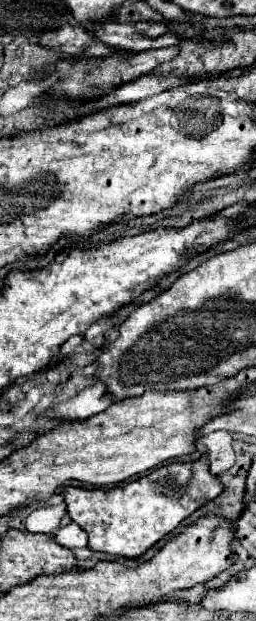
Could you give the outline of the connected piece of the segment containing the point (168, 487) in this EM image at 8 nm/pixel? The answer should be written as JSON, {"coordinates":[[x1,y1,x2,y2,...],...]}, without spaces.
{"coordinates":[[201,457,191,463,191,475,177,479,177,463,161,467,149,475,129,481,113,489,81,489,65,487,61,491,67,503,67,515,89,537,89,549,109,553,115,557,137,559,159,539,171,533,185,517,203,507,207,501,221,495,221,481,209,473,209,459]]}

